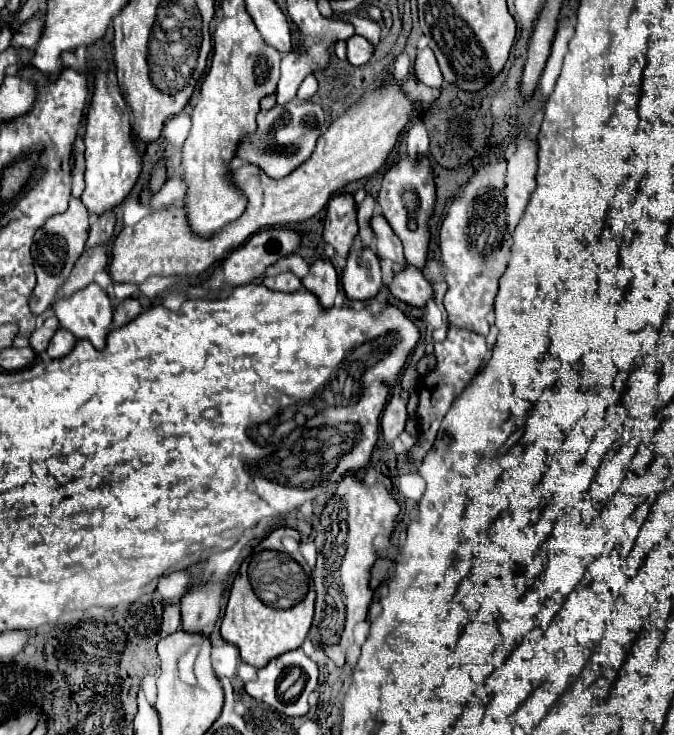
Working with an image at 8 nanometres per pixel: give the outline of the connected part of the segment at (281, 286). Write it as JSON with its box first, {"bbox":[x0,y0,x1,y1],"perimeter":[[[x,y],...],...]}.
{"bbox":[263,271,303,293],"perimeter":[[[291,271],[277,273],[277,275],[271,275],[271,277],[267,275],[263,279],[263,285],[269,287],[269,289],[273,289],[273,291],[285,291],[285,293],[293,293],[293,291],[297,291],[297,289],[303,287],[301,279],[295,273],[291,273]]]}

